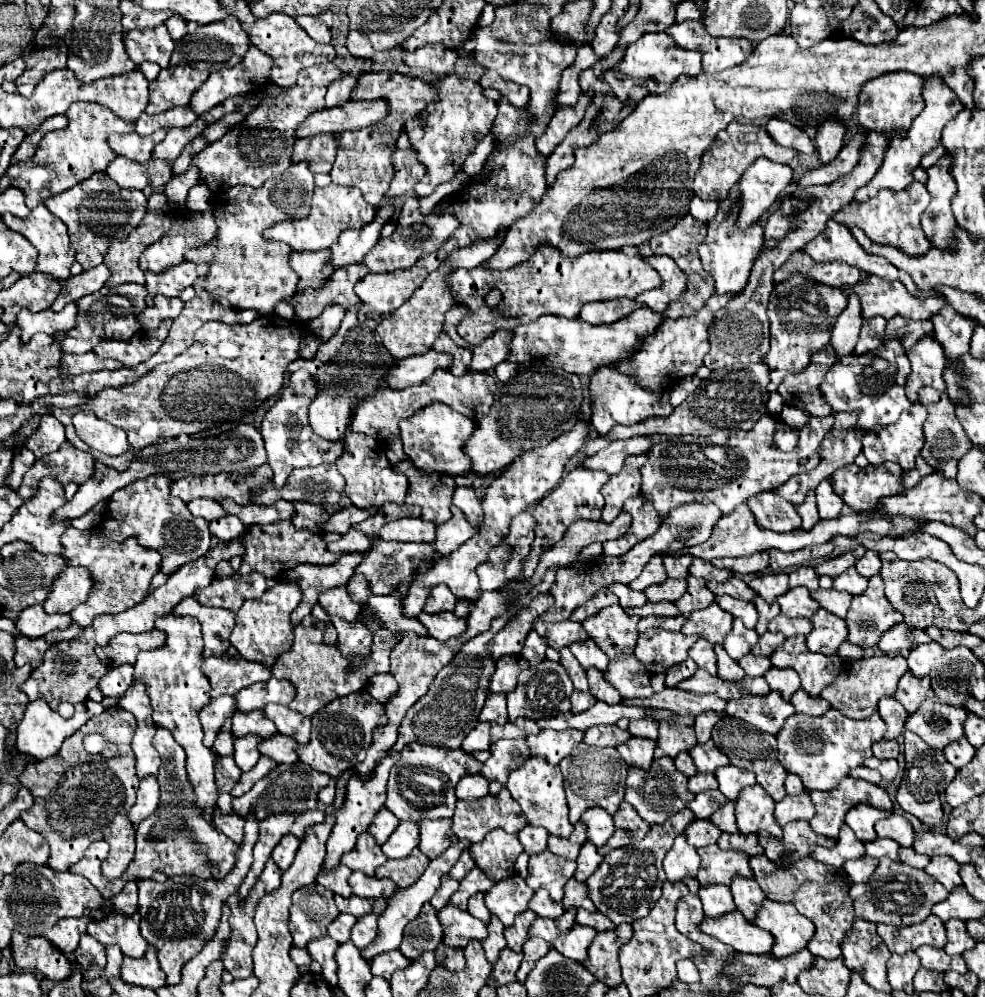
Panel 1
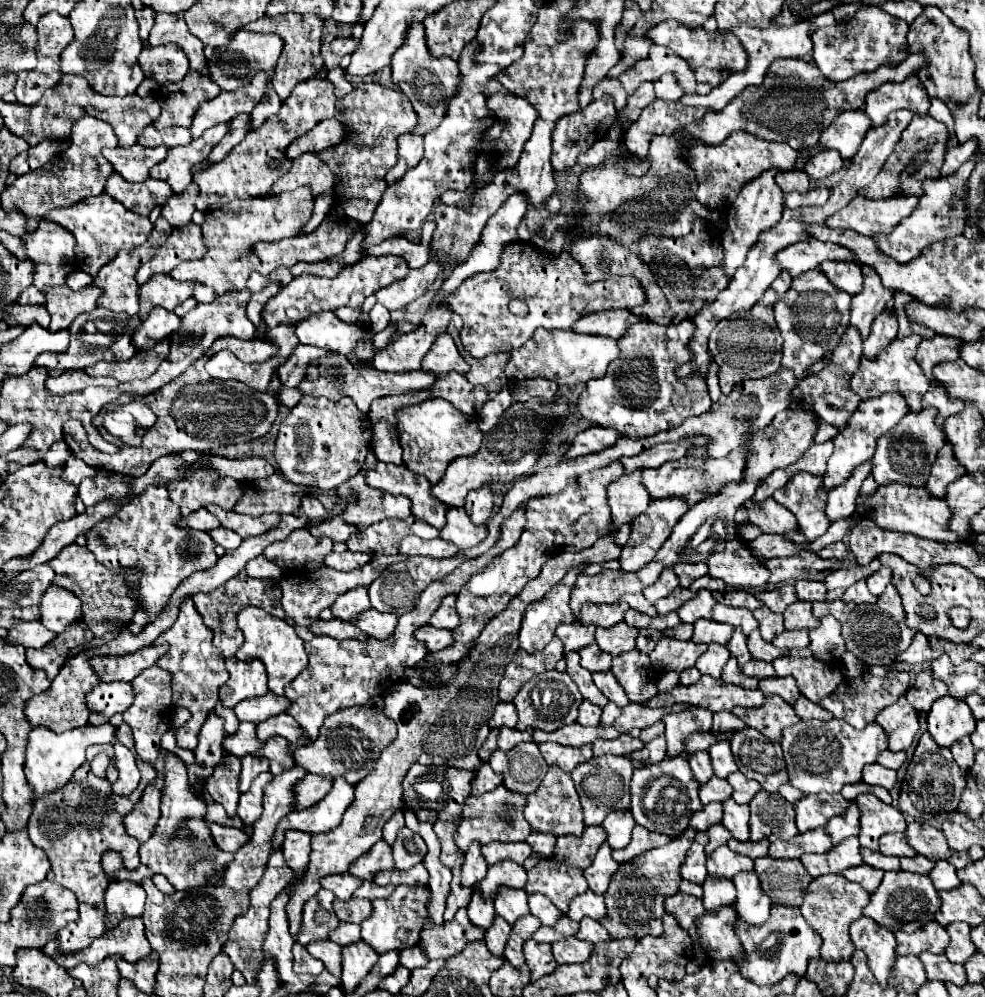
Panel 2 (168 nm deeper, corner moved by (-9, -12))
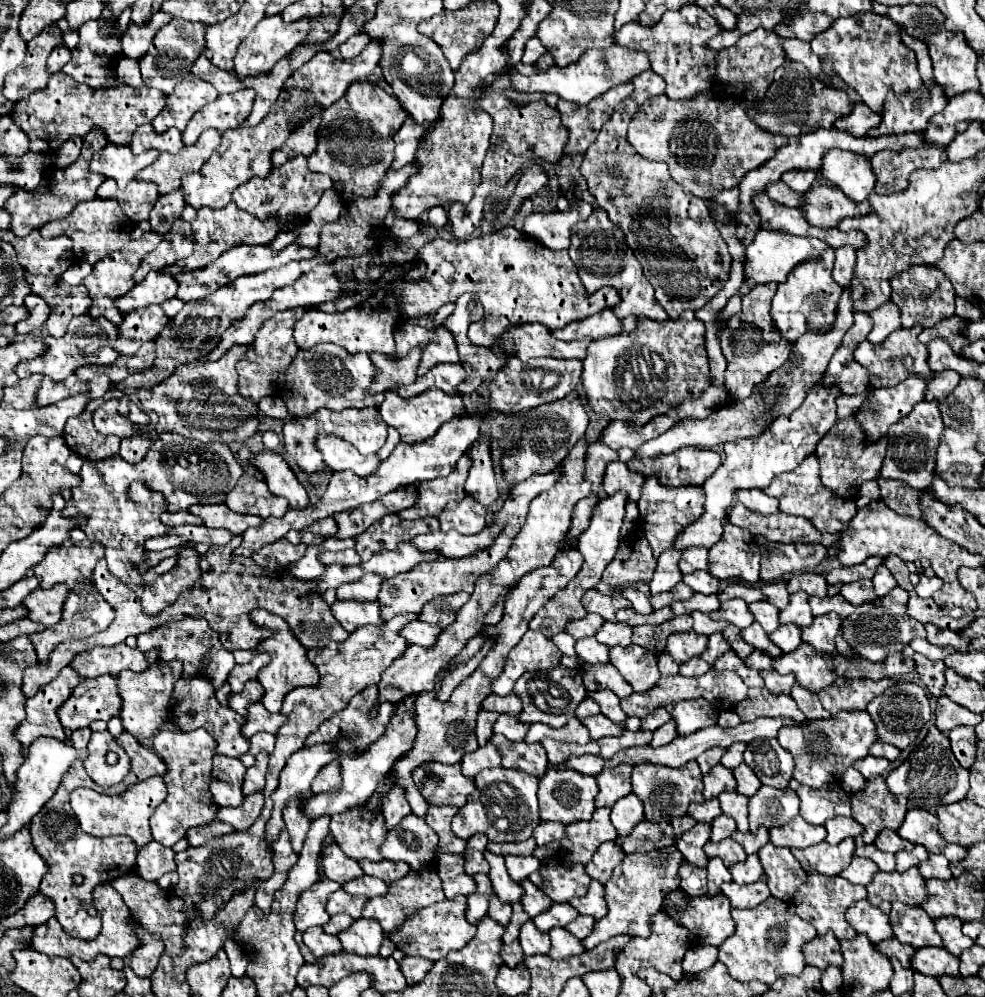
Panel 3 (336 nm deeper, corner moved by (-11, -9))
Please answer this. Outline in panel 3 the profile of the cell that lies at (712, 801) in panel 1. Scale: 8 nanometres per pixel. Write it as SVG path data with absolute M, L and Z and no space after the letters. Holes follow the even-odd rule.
M709 799L709 801L703 801L703 803L691 803L689 805L689 813L695 821L705 821L705 823L711 823L719 813L719 801L717 799Z

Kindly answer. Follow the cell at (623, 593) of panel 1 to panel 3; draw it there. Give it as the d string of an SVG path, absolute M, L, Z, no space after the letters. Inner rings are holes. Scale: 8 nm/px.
M625 585L623 589L623 597L627 597L629 601L631 601L631 605L633 605L633 609L637 611L637 613L651 613L653 611L653 607L651 607L651 603L649 603L649 593L645 591L637 591L635 587L631 587L631 585Z

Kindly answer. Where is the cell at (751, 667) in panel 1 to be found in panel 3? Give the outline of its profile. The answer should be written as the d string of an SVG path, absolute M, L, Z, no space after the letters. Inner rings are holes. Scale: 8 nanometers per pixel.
M757 649L745 659L745 665L751 667L751 669L757 669L757 671L773 671L771 657L767 657L767 653L757 651Z

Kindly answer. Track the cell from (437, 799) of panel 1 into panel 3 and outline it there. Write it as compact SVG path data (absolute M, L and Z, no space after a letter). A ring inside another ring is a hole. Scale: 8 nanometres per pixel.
M429 761L419 765L413 771L413 781L419 787L421 795L431 805L455 805L463 807L471 791L475 789L475 783L471 777L465 777L461 773L461 765L447 765Z

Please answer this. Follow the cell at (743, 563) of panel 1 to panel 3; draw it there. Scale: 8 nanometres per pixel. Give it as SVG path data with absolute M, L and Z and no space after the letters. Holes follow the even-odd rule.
M723 521L721 539L709 549L709 573L717 579L741 579L747 585L759 581L759 547L749 531Z

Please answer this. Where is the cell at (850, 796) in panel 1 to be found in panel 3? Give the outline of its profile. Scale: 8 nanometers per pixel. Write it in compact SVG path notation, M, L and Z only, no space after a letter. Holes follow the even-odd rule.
M833 817L831 821L825 823L825 829L827 829L825 841L831 845L837 845L847 837L859 837L863 833L863 825L859 825L851 817Z

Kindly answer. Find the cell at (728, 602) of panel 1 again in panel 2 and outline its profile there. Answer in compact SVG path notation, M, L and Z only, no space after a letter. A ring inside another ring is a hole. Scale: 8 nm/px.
M717 604L717 608L713 608L713 620L717 622L725 622L725 624L731 624L735 628L741 628L747 636L757 630L757 620L753 618L753 612L751 610L745 610L745 608L733 608L733 606L723 606L723 604Z

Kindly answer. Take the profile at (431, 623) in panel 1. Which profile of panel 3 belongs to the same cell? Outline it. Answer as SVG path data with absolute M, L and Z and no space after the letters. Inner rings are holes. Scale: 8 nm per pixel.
M411 621L411 623L407 623L399 633L401 633L401 635L407 639L407 643L411 643L411 645L431 647L431 645L435 645L435 641L437 641L441 629L439 629L437 625L427 625L427 623L423 623L423 621Z

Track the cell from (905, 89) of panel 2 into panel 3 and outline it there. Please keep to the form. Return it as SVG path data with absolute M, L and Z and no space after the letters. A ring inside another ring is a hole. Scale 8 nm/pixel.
M857 13L855 17L835 21L831 29L819 33L811 41L811 49L819 59L829 57L835 73L853 87L861 95L863 103L873 111L883 109L883 101L889 91L907 93L919 89L919 83L923 83L917 71L915 53L901 41L899 27L889 17L877 13Z

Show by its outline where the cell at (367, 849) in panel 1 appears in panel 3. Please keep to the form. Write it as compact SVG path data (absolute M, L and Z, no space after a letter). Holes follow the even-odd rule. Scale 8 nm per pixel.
M365 803L353 809L347 809L345 813L331 817L329 829L337 845L343 849L347 857L355 861L381 859L379 845L383 837L387 837L387 827L385 827L381 807L375 813L369 813L365 809Z

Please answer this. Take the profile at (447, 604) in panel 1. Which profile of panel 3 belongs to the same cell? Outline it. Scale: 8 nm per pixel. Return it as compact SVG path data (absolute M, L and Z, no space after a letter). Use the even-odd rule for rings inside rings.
M455 593L455 595L443 595L437 599L431 599L427 605L423 605L419 613L419 621L447 629L455 621L455 613L467 601L469 601L469 593Z

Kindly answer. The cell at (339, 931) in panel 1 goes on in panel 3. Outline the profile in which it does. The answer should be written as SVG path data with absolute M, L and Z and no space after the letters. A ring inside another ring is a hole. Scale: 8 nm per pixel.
M339 913L339 915L333 915L325 925L323 929L329 933L329 935L339 935L341 931L345 931L349 925L351 925L353 917L347 917L347 913Z

